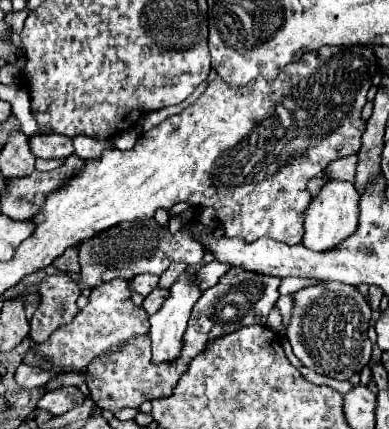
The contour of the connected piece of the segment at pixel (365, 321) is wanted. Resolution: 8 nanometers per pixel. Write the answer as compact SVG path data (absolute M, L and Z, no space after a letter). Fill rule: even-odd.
M319 282L293 292L291 298L293 310L285 336L293 348L293 354L301 360L303 366L315 370L321 376L349 380L369 364L373 348L367 336L371 308L367 298L355 286L343 282Z

